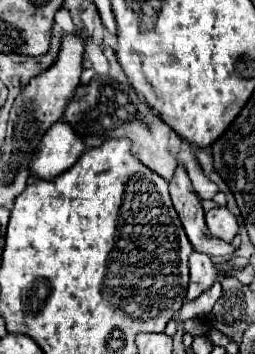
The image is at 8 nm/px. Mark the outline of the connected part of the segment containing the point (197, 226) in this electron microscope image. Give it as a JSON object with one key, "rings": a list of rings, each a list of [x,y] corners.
{"rings":[[[178,167],[172,181],[170,181],[170,197],[174,203],[174,209],[178,211],[178,217],[184,225],[184,231],[194,247],[194,251],[206,253],[206,255],[232,255],[234,247],[226,241],[220,241],[210,235],[206,223],[204,223],[204,211],[200,205],[198,195],[192,189],[192,183],[188,179],[188,173]]]}

